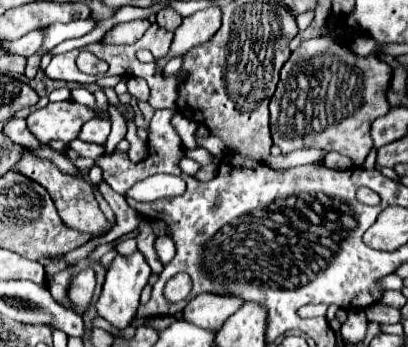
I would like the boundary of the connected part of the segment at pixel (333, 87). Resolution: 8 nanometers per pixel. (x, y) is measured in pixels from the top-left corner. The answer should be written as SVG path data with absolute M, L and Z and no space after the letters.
M331 35L303 41L295 51L291 51L289 59L285 61L279 85L271 97L273 143L279 145L283 153L311 147L325 149L327 153L337 151L349 157L355 167L361 167L373 147L373 139L369 135L371 123L391 109L391 105L387 105L387 85L391 83L391 73L391 65L387 65L379 57L355 55L345 43L337 41Z

